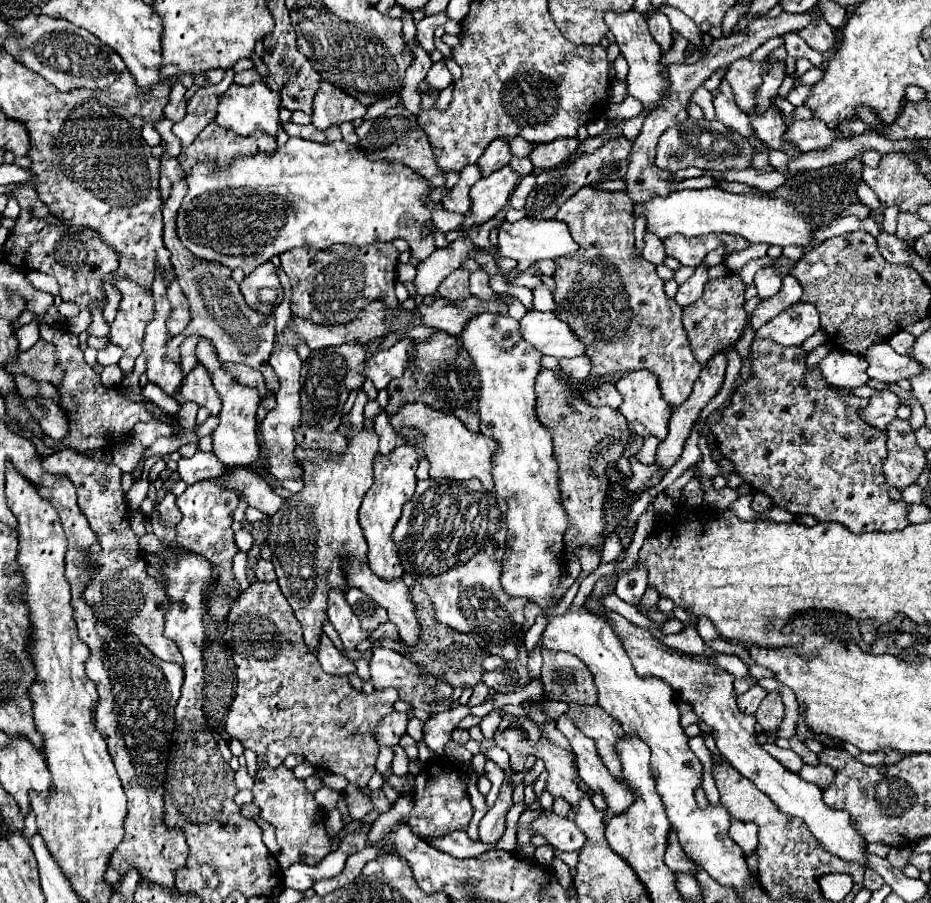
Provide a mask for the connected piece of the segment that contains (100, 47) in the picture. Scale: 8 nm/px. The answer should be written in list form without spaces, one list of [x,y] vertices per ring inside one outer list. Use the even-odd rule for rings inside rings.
[[[27,15],[23,19],[5,19],[21,35],[19,39],[7,39],[5,49],[21,61],[25,67],[37,71],[59,91],[71,89],[103,89],[115,83],[119,73],[123,73],[123,61],[111,47],[107,47],[99,37],[87,33],[83,27],[75,27],[65,19],[51,19],[45,15]]]

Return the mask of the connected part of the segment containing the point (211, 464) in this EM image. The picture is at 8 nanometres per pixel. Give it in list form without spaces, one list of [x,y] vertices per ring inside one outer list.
[[[197,451],[191,459],[179,459],[177,461],[177,473],[187,483],[193,485],[195,481],[207,479],[207,477],[219,477],[227,471],[227,465],[221,465],[213,453]]]

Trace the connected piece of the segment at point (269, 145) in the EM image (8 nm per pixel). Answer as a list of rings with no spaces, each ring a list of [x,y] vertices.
[[[215,119],[197,135],[191,147],[183,149],[179,155],[181,169],[187,171],[195,167],[195,163],[215,163],[217,167],[233,163],[235,159],[255,155],[255,153],[271,153],[275,151],[275,137],[255,133],[251,137],[231,135],[225,127],[219,127]]]

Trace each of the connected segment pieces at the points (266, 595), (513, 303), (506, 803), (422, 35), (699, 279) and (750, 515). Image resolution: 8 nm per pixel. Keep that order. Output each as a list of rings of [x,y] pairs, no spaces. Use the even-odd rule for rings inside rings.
[[[255,581],[239,595],[225,619],[223,639],[235,661],[237,673],[237,697],[229,709],[225,731],[233,739],[239,739],[245,749],[253,749],[257,753],[257,761],[263,765],[279,767],[289,753],[297,753],[319,771],[341,775],[347,781],[365,787],[377,771],[375,761],[379,755],[379,743],[375,739],[375,727],[393,711],[393,703],[399,699],[397,691],[385,689],[365,695],[363,691],[353,689],[345,675],[323,673],[317,657],[307,651],[299,621],[277,583]]]
[[[507,295],[507,299],[509,299],[509,311],[507,311],[507,315],[509,317],[513,317],[513,319],[523,319],[523,315],[527,313],[527,309],[521,305],[521,301],[517,301],[515,297],[511,297],[511,295]]]
[[[505,777],[505,785],[495,801],[495,805],[485,813],[485,817],[479,823],[479,841],[481,843],[497,843],[505,831],[505,815],[511,809],[511,781]]]
[[[441,11],[441,13],[431,15],[431,17],[425,17],[425,19],[421,19],[421,21],[417,23],[417,35],[415,35],[415,37],[417,37],[419,45],[421,45],[427,53],[431,53],[431,51],[435,49],[435,45],[433,45],[433,31],[435,31],[437,27],[441,27],[445,21],[447,21],[445,11]]]
[[[699,265],[693,273],[693,277],[689,281],[685,281],[683,285],[679,285],[679,291],[675,295],[675,301],[679,303],[679,307],[687,307],[691,303],[695,303],[701,295],[703,295],[703,285],[707,283],[707,267]]]
[[[748,495],[739,497],[737,501],[731,503],[729,509],[731,509],[743,521],[758,520],[758,514],[751,508],[750,504],[748,503]]]

